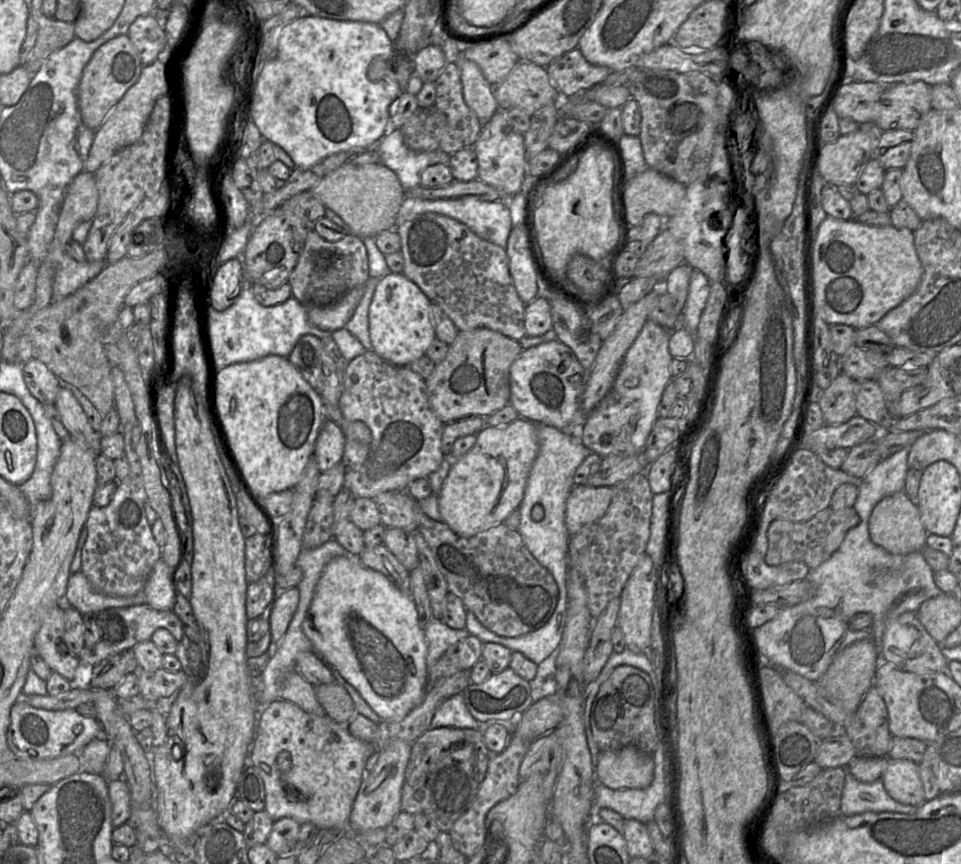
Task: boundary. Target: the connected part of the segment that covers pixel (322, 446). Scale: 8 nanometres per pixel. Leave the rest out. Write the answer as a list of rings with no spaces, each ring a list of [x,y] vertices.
[[[326,419],[315,442],[313,457],[321,473],[340,463],[343,457],[346,437],[334,421]]]

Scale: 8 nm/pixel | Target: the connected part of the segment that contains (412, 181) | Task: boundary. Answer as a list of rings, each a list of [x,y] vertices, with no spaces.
[[[400,129],[388,130],[384,137],[370,149],[378,152],[381,163],[397,175],[406,191],[421,185],[421,176],[427,167],[438,163],[448,164],[450,157],[441,149],[432,152],[410,150],[404,143]]]

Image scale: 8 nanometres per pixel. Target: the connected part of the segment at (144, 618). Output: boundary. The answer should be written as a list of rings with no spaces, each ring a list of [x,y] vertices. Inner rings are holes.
[[[148,604],[130,607],[111,607],[101,611],[95,616],[101,628],[102,641],[105,641],[114,648],[117,654],[131,650],[140,642],[150,640],[153,633],[159,628],[169,630],[178,643],[183,640],[185,636],[183,624],[172,610],[157,610]]]

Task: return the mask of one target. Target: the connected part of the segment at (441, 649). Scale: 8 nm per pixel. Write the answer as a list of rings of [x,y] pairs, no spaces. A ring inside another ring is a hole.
[[[432,617],[425,628],[428,673],[430,668],[436,664],[450,646],[465,639],[469,635],[466,628],[452,629],[443,620]]]

